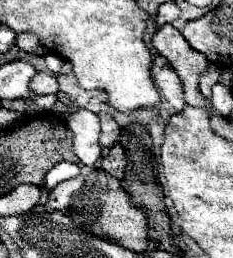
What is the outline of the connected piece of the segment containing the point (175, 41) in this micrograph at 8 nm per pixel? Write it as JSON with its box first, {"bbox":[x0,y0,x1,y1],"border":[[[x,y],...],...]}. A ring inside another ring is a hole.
{"bbox":[151,24,215,116],"border":[[[171,24],[161,26],[153,38],[151,38],[153,48],[169,60],[169,64],[175,68],[177,76],[181,78],[181,84],[185,88],[185,100],[189,106],[199,106],[205,108],[211,116],[215,114],[213,106],[209,100],[203,98],[199,92],[199,76],[209,68],[209,60],[201,54],[197,54],[187,40],[181,36],[179,30],[175,30]]]}

